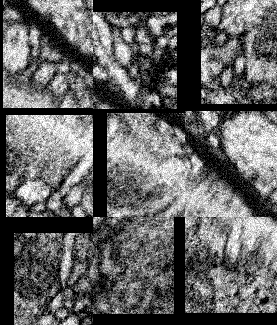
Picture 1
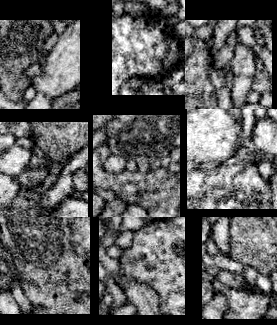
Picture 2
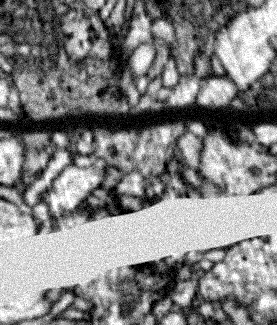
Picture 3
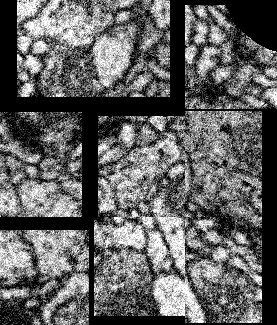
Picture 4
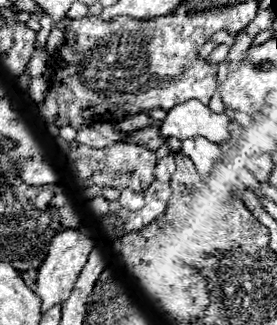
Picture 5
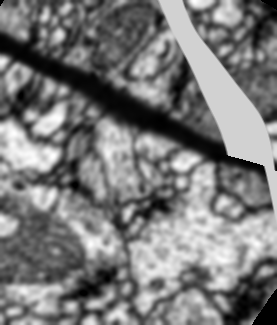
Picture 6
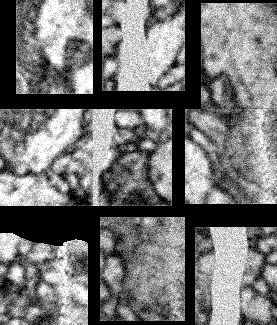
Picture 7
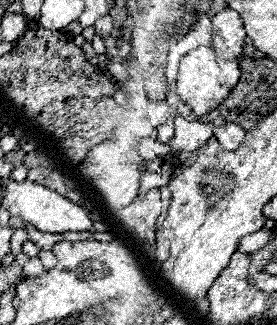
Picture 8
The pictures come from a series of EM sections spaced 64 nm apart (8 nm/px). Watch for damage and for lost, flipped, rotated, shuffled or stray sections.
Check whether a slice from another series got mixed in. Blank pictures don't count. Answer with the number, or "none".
none

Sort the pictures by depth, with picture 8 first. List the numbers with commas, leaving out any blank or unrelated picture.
8, 7, 6, 5, 4, 3, 2, 1

